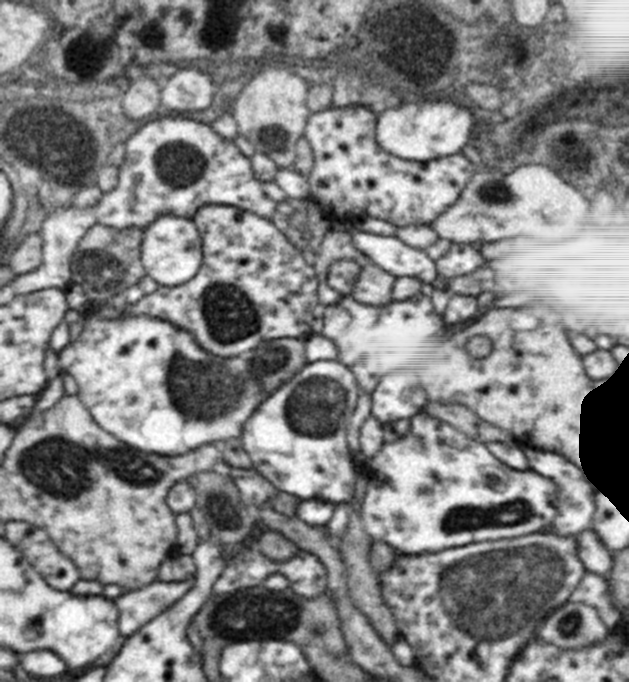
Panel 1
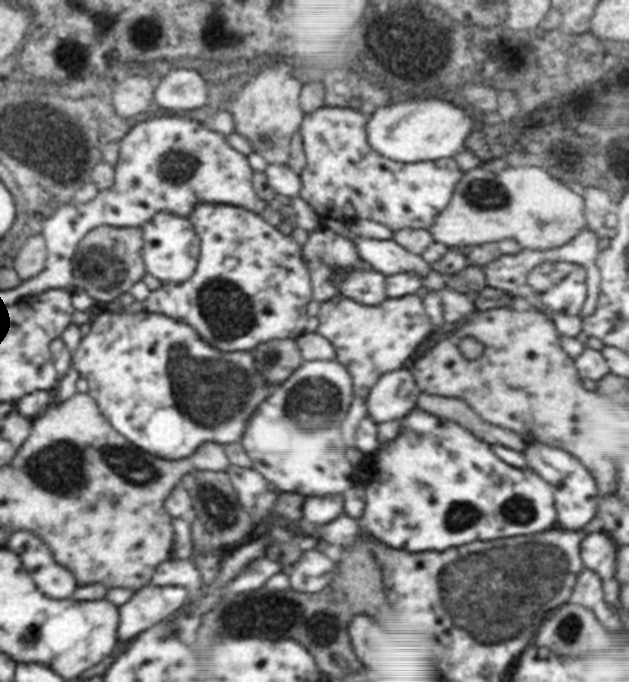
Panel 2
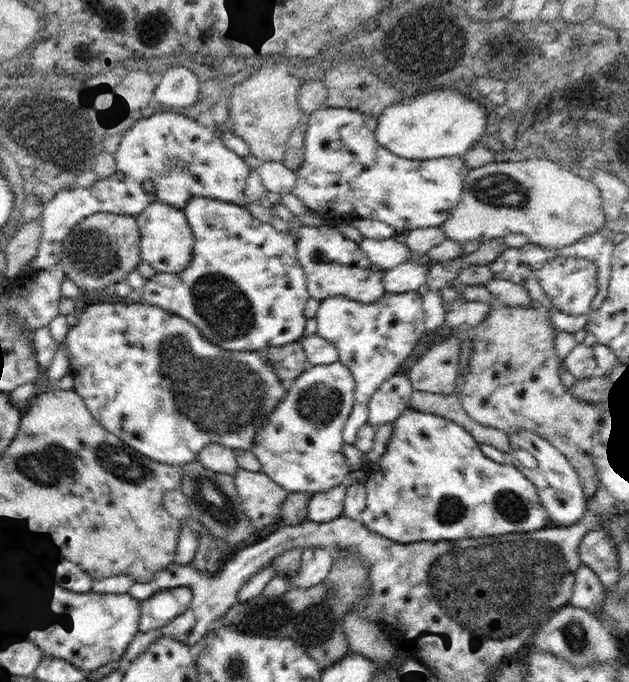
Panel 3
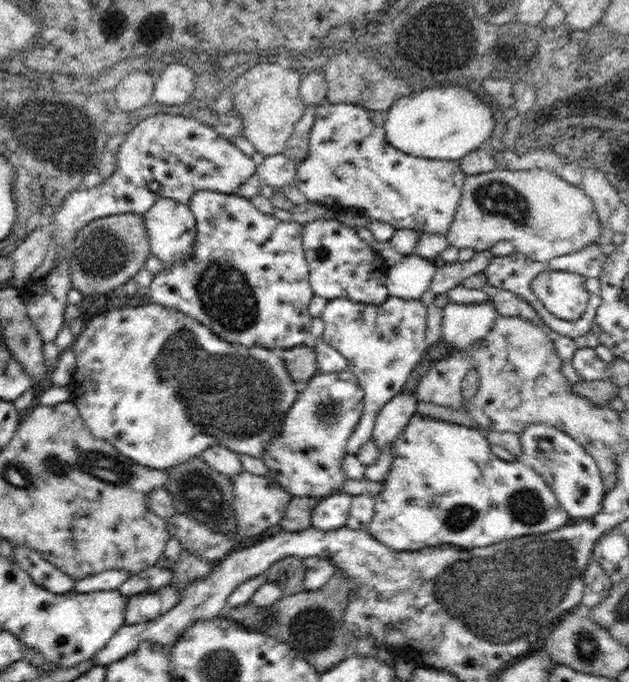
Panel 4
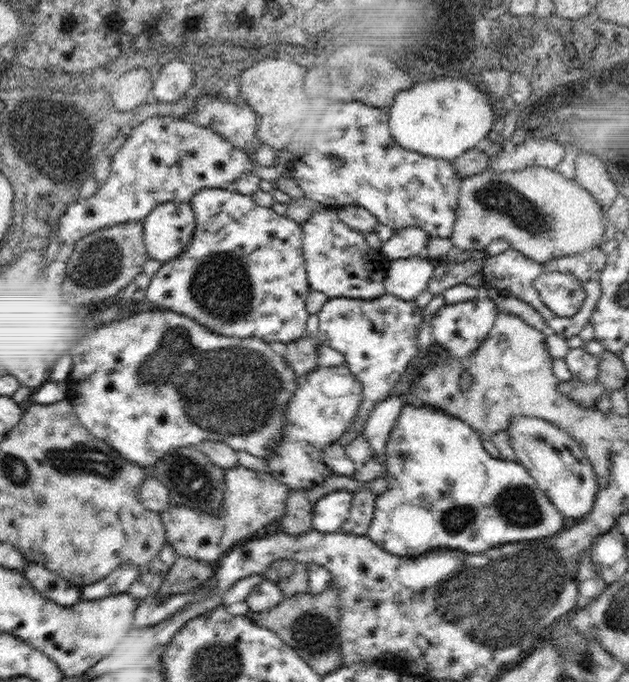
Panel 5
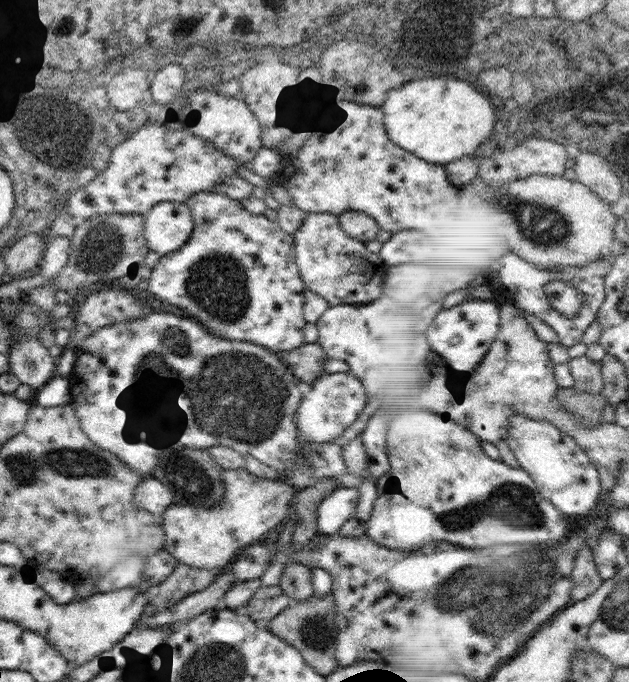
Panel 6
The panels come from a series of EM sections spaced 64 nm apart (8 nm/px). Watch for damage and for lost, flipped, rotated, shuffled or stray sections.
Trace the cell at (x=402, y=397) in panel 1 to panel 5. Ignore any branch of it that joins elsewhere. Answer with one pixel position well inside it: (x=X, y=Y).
(x=384, y=415)

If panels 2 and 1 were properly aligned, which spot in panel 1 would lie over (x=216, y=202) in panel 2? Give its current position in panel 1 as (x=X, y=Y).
(x=218, y=201)

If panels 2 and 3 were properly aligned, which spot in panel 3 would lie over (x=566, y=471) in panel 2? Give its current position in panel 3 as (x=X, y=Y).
(x=550, y=471)

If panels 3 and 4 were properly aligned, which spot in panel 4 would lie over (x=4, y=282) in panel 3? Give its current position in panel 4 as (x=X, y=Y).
(x=11, y=290)

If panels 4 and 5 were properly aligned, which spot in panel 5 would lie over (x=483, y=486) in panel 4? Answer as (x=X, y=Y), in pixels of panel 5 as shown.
(x=478, y=486)

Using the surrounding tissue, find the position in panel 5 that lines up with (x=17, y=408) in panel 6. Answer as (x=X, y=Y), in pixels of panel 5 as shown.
(x=14, y=408)

